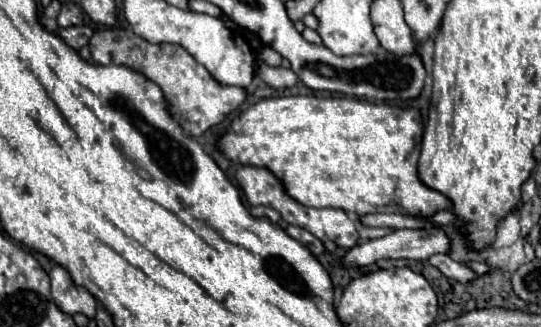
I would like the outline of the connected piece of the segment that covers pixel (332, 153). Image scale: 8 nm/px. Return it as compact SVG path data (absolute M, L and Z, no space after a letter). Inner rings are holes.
M350 96L271 97L257 102L255 106L245 110L237 120L233 120L229 130L227 130L227 134L223 134L223 138L219 140L219 148L233 162L237 160L239 164L251 164L251 166L269 168L277 178L283 180L287 194L293 196L297 202L301 202L305 206L313 206L313 208L341 208L345 212L355 212L359 216L365 216L365 214L371 214L371 212L393 212L393 214L407 214L407 216L423 216L423 218L427 218L427 216L433 216L439 210L451 208L451 200L447 196L443 196L441 192L427 188L421 182L421 178L417 176L417 160L419 160L419 156L417 156L417 134L421 134L421 124L417 120L421 120L421 114L415 108L399 108L399 106L389 106L385 102L367 102L367 100L359 100Z

